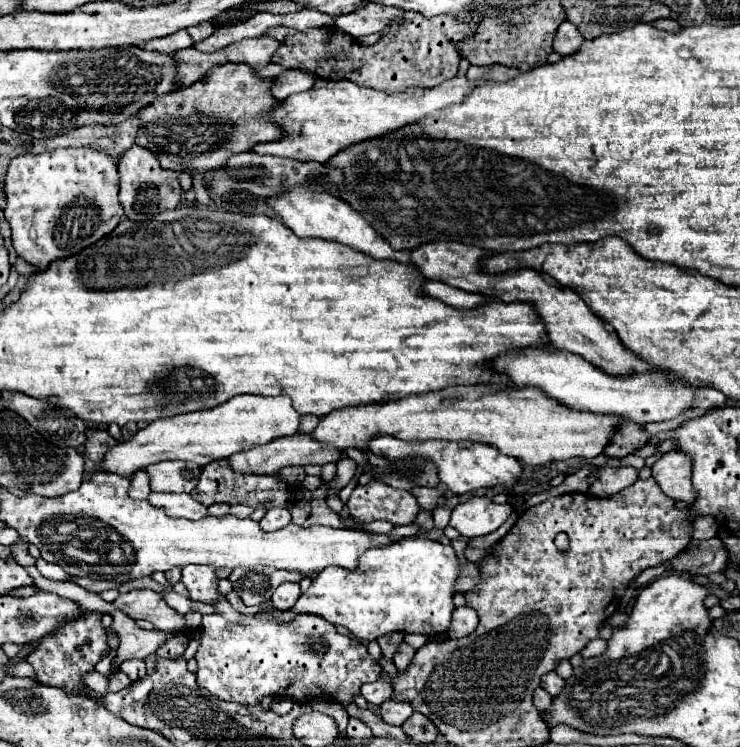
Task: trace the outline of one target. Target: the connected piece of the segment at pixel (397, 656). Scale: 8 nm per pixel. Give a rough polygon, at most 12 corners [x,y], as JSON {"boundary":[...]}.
{"boundary":[[398,645],[392,661],[398,669],[406,669],[414,657],[414,647]]}

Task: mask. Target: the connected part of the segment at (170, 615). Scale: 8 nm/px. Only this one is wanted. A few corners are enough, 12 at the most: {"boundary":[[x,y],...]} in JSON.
{"boundary":[[150,589],[122,593],[114,605],[158,631],[184,633],[184,615]]}

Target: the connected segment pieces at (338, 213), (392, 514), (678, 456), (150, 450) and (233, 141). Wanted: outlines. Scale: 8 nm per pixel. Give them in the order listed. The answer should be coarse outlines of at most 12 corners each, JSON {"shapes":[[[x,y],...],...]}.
{"shapes":[[[290,189],[266,203],[298,237],[408,261],[330,193]],[[380,481],[358,485],[346,505],[360,523],[410,525],[412,493]],[[670,451],[652,477],[674,501],[692,503],[692,461]],[[238,395],[152,421],[96,467],[204,467],[294,435],[290,397]],[[210,69],[138,111],[136,145],[206,173],[278,141],[272,79]]]}

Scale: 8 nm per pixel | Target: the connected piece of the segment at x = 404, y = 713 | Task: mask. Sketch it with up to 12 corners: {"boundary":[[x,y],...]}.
{"boundary":[[384,701],[380,717],[388,725],[402,725],[412,715],[408,703]]}

